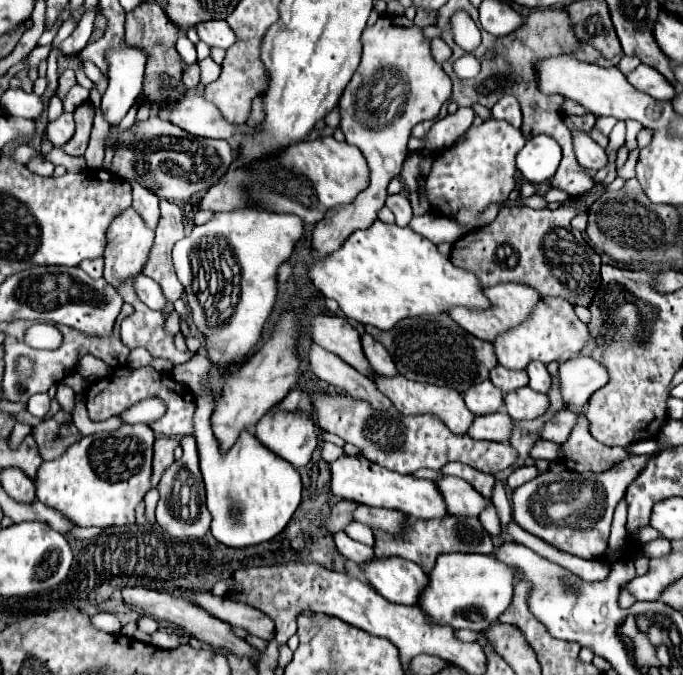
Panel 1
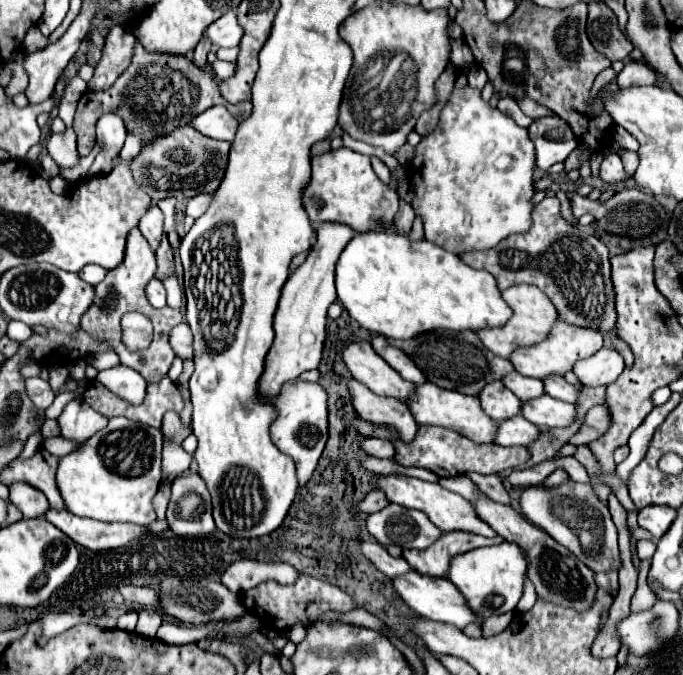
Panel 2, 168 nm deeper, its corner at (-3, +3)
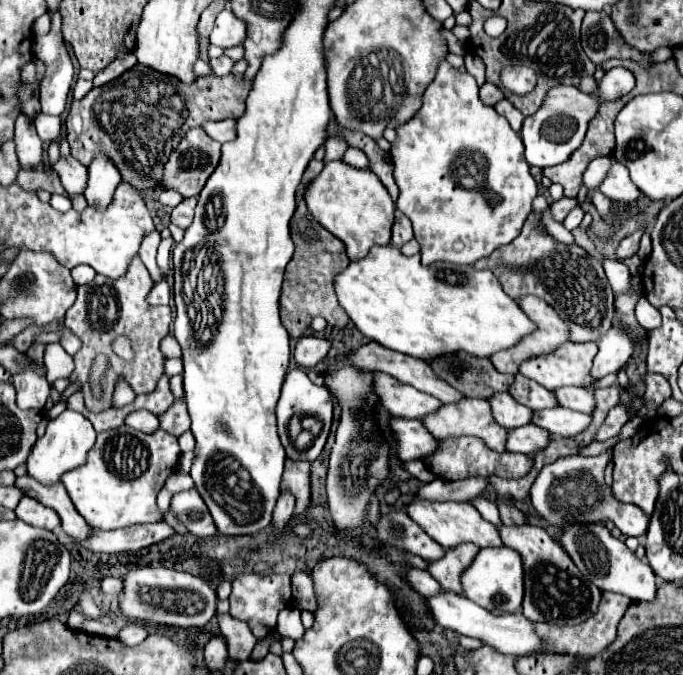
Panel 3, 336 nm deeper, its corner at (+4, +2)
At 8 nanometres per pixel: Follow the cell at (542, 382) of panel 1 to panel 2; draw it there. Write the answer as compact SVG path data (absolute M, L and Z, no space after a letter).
M550 374L550 376L544 378L544 390L552 398L558 398L558 400L564 400L564 402L574 402L576 400L576 388L572 384L568 384L558 374Z

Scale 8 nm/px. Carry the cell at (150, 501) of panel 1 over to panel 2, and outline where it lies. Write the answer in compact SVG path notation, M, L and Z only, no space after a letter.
M166 444L164 456L162 456L162 482L160 482L160 486L164 486L166 482L172 482L172 478L176 478L184 470L182 464L190 466L190 462L192 462L192 456L186 454L182 450L182 446Z

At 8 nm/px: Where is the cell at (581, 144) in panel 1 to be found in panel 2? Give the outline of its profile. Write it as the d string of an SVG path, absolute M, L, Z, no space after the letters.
M606 154L602 164L600 164L600 178L608 184L618 184L618 182L626 182L628 176L624 172L622 160L618 154Z

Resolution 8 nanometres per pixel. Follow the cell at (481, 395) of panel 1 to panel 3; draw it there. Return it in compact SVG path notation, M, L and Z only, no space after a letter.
M509 393L493 395L493 399L489 399L489 403L493 409L493 417L501 427L515 429L515 427L529 425L533 419L533 411L529 407L523 407L521 403L517 403Z

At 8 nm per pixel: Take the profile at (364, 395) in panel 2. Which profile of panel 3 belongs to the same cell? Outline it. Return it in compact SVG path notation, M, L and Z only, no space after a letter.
M391 419L391 429L397 439L397 455L401 461L425 461L437 449L439 441L423 427L421 421L413 419Z

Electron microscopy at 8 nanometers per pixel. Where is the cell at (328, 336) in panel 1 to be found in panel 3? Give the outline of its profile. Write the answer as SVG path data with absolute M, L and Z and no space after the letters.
M375 373L375 391L381 397L383 407L401 419L425 419L441 407L441 401L417 391L411 385L397 381L391 375Z

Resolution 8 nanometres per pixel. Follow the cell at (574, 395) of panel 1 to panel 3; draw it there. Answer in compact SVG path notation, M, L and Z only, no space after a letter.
M613 325L599 339L599 353L595 355L591 375L595 379L601 379L609 373L617 373L619 367L623 367L629 361L629 357L633 355L633 349L635 349L635 343L629 331L621 325Z

